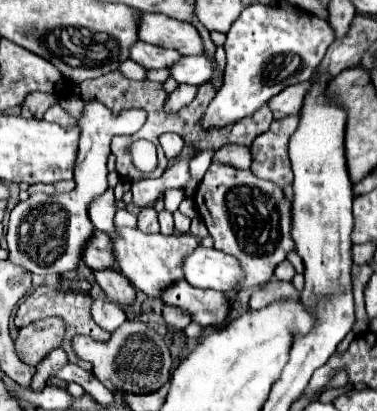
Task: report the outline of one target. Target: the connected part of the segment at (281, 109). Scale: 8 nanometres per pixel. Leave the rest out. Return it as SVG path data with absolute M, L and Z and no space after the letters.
M302 81L298 85L290 85L290 89L284 89L282 93L278 93L278 97L274 97L274 101L270 101L270 105L268 105L274 113L274 119L282 119L282 117L300 113L304 97L310 91L310 87L312 87L310 81Z

